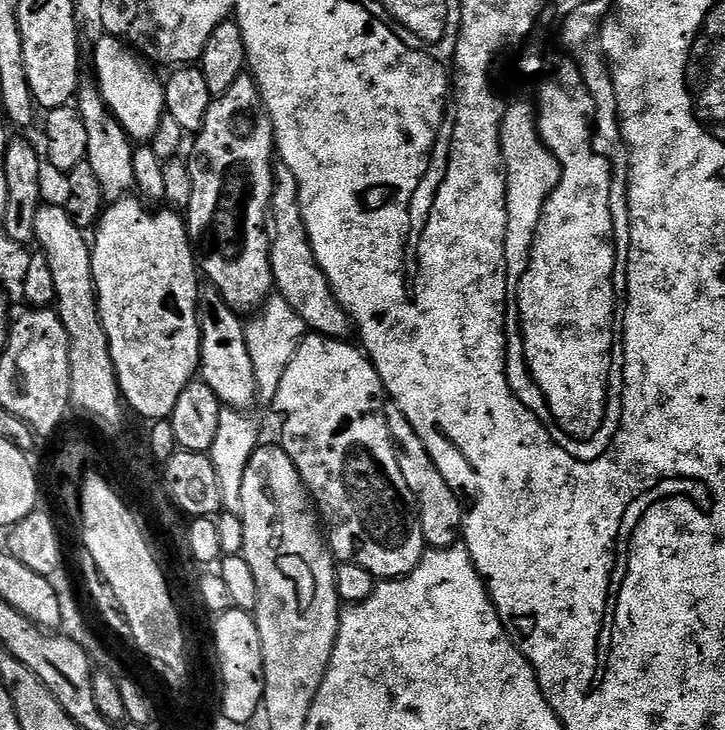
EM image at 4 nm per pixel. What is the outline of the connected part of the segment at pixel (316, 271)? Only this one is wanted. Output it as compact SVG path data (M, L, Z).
M291 183L273 187L272 200L270 203L270 243L268 246L268 258L272 267L272 282L275 291L282 297L288 305L300 315L303 322L313 333L333 338L347 337L350 332L350 321L344 307L336 301L336 296L332 293L332 288L328 284L327 278L322 274L320 267L316 265L316 259L312 253L312 248L308 245L308 235L304 232L304 223L300 213L300 201L296 199L296 190Z

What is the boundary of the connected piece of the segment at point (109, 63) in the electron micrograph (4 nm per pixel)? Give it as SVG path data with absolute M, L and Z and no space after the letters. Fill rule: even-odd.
M107 34L101 37L92 52L92 64L96 67L94 83L100 97L112 112L113 119L124 128L127 137L133 141L140 140L136 142L151 141L160 117L165 115L164 85L148 73L149 65L123 40Z

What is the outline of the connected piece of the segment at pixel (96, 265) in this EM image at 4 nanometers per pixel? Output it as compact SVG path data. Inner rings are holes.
M132 194L123 196L121 200L111 201L100 213L99 221L94 228L96 237L91 237L90 240L90 251L92 253L92 281L96 287L96 305L100 311L100 321L104 327L104 333L108 339L109 356L112 359L112 366L116 371L116 381L120 383L120 395L123 403L131 411L133 408L138 415L145 416L146 421L153 422L156 420L167 420L171 417L174 410L174 402L178 402L178 394L182 394L182 390L192 383L200 367L200 323L196 317L196 301L198 299L196 276L198 280L198 265L196 257L192 255L192 246L188 242L188 230L185 221L181 217L179 220L176 217L179 215L175 211L163 210L164 212L152 213L147 212L143 206L145 207Z

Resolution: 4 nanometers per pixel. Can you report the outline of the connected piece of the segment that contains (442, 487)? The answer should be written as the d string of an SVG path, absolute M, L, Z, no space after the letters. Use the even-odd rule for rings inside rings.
M388 406L383 409L384 417L388 423L388 433L392 439L392 449L394 450L394 458L398 462L398 470L400 471L400 483L406 489L407 495L416 499L416 508L414 504L414 512L420 515L420 524L418 520L418 531L420 537L424 539L428 548L450 548L453 544L461 539L461 528L464 523L465 509L462 507L462 501L457 495L450 490L450 486L442 478L442 474L438 470L438 466L434 466L434 462L430 458L430 454L426 450L426 446L422 442L422 438L418 438L418 434L410 426L410 422L406 422L404 415L395 408Z

